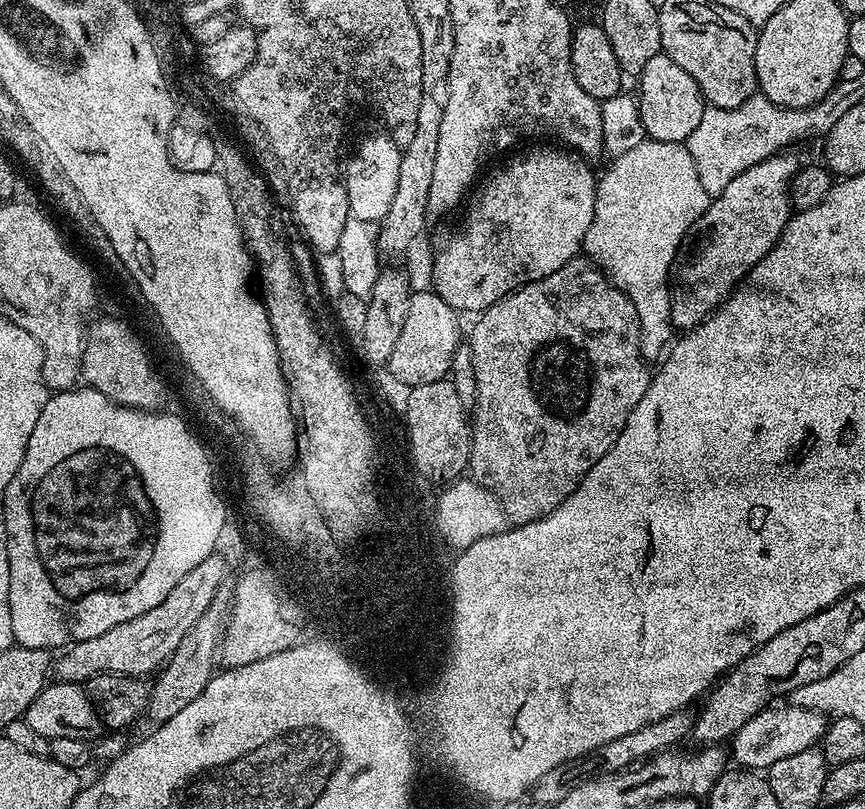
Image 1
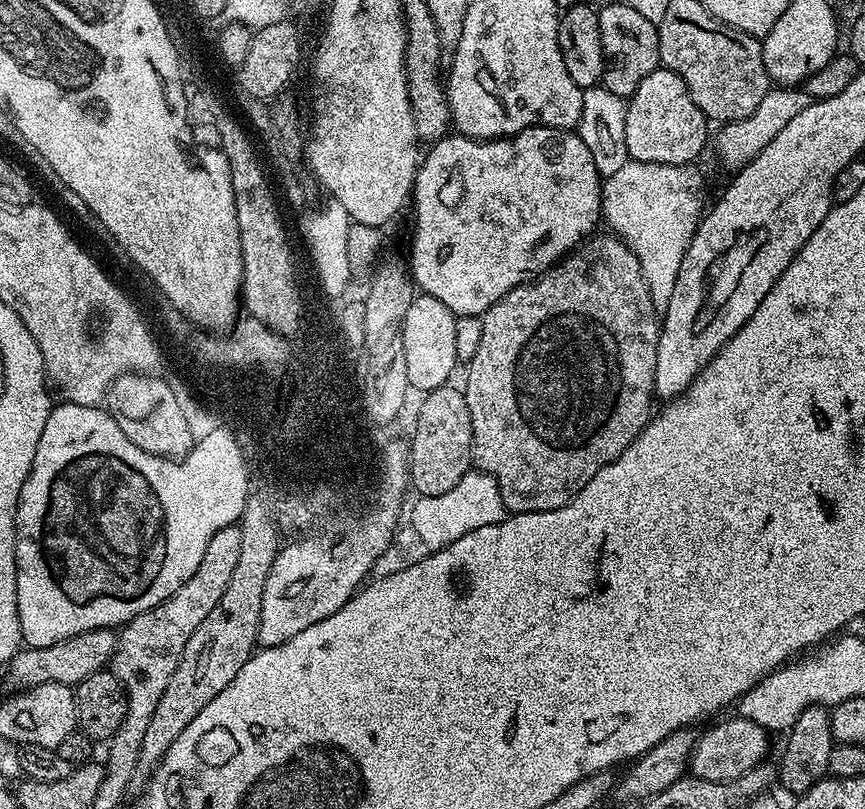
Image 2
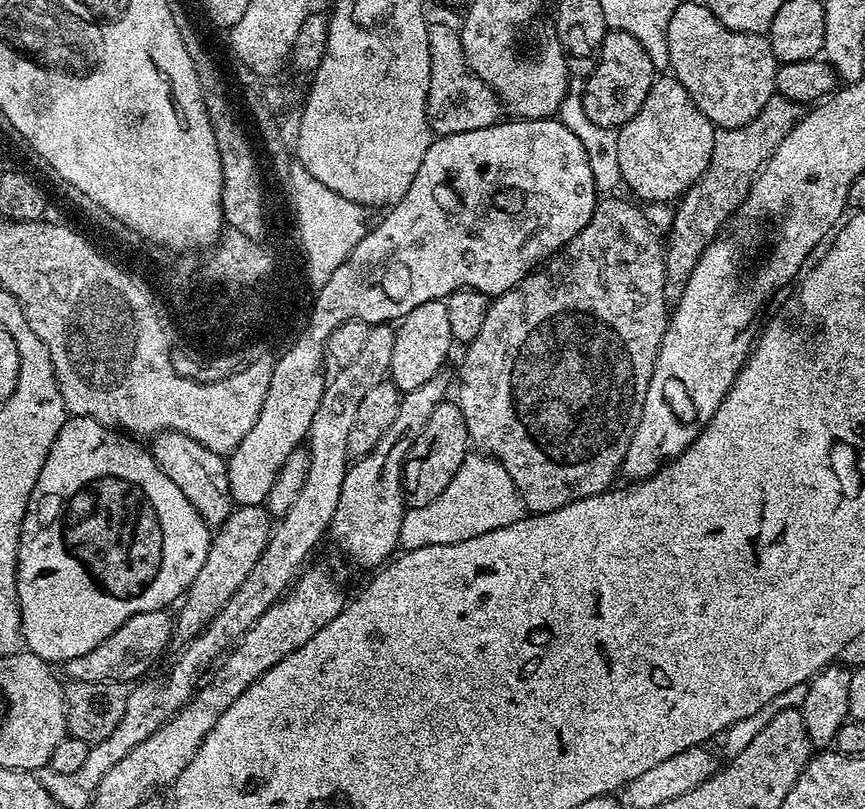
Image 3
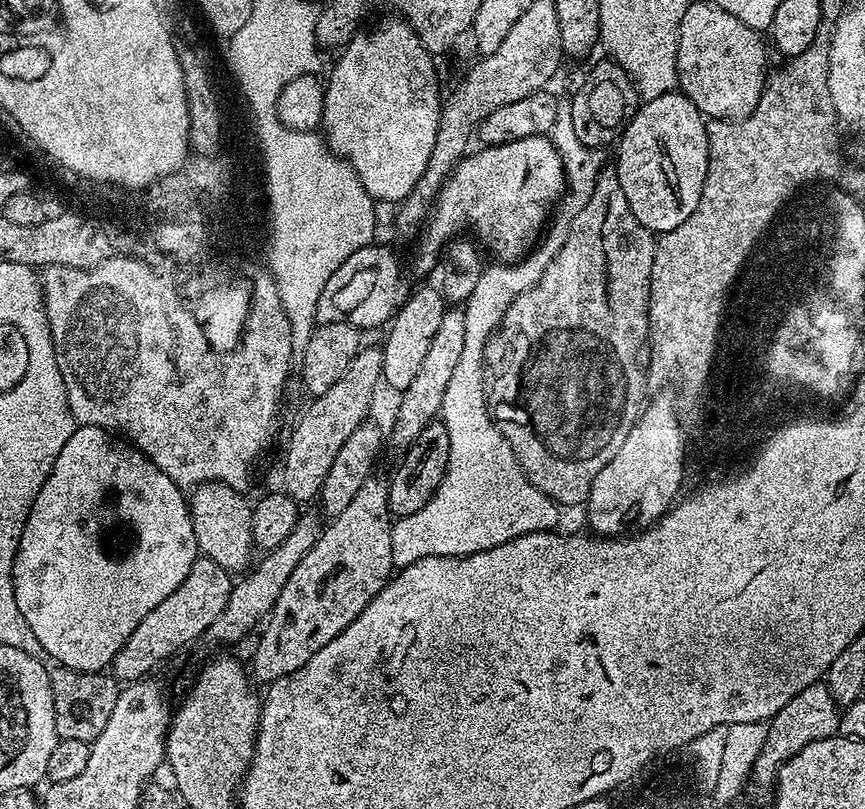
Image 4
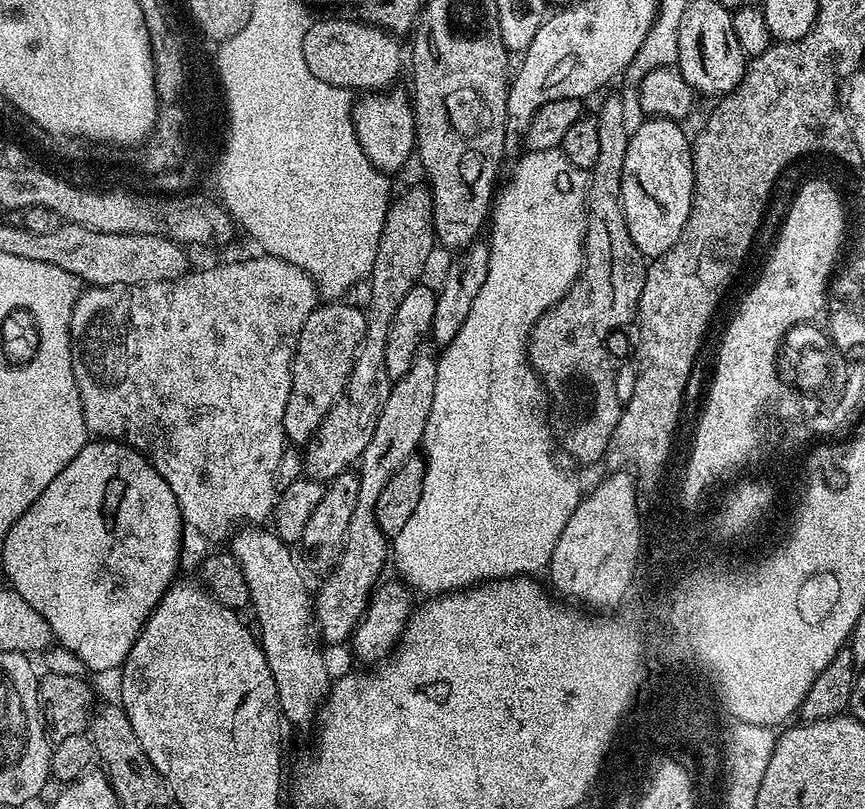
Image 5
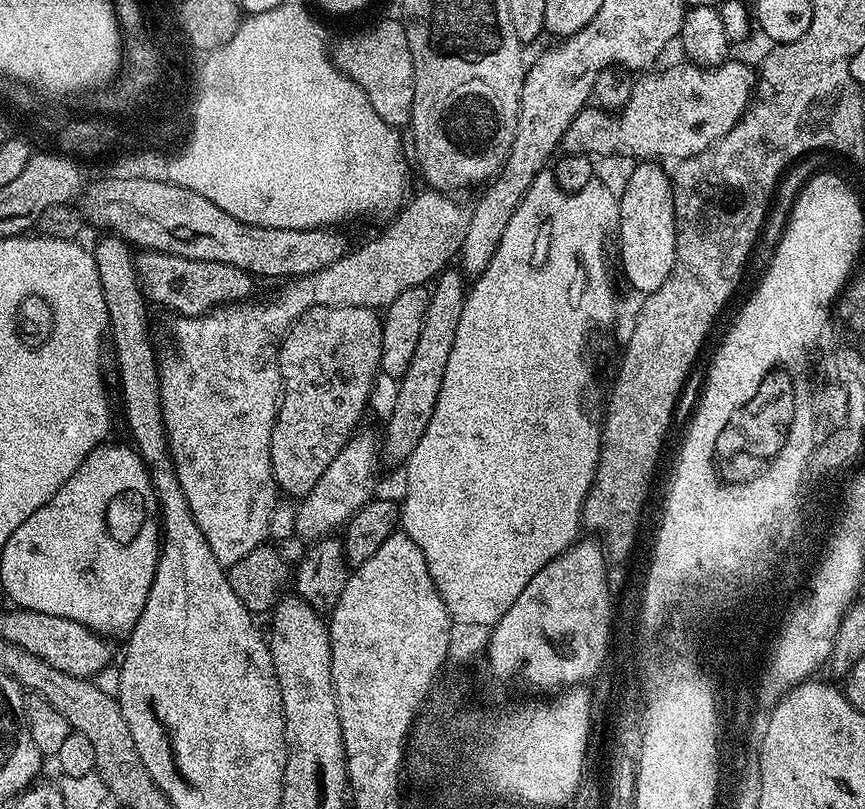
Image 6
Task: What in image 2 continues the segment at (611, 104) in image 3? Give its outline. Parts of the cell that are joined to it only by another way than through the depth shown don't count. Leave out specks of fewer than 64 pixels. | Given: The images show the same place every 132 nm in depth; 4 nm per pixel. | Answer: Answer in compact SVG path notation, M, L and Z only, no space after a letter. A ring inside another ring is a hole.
M623 2L608 4L599 9L598 30L602 34L602 50L604 51L603 88L620 97L627 98L638 90L638 82L646 78L660 62L660 30L657 24L650 22L643 14L638 14L634 6L626 6Z

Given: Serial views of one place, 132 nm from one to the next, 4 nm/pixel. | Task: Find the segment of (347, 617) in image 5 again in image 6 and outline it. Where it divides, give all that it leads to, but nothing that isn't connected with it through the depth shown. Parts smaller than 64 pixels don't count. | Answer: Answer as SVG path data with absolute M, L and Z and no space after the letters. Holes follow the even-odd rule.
M449 266L436 277L430 288L426 318L422 322L422 334L418 338L418 346L414 350L414 358L410 366L406 366L406 374L395 385L396 397L392 400L392 413L388 416L388 426L382 436L382 460L388 464L403 465L410 458L414 446L426 434L426 426L430 426L430 418L434 414L434 402L438 402L438 390L442 390L442 374L446 374L446 362L450 359L450 350L454 346L454 334L458 330L458 318L462 318L462 306L466 295L466 277L459 267Z

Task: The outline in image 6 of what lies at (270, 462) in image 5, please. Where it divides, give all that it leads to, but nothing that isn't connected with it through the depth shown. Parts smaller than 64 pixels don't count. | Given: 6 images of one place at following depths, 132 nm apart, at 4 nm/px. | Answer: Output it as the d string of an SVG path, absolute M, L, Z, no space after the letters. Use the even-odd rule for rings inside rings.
M435 190L423 191L418 193L413 200L411 197L395 213L394 219L396 221L381 236L374 237L369 244L364 244L361 248L353 247L341 260L334 262L328 268L311 272L305 276L291 277L287 282L281 283L284 285L281 286L280 293L277 296L272 296L269 300L253 299L251 302L229 304L209 312L207 316L180 316L177 319L177 324L173 326L172 332L176 335L176 348L180 351L180 357L160 368L160 405L162 406L164 425L168 435L168 449L174 461L174 470L178 474L178 482L182 482L182 494L186 494L186 502L190 502L190 510L194 514L194 522L198 522L202 534L206 534L206 542L210 542L210 550L214 550L214 558L218 558L220 564L227 566L234 562L239 562L242 558L246 558L246 554L250 554L253 550L259 548L261 544L265 543L270 536L268 533L270 514L278 501L276 479L272 473L272 463L270 462L270 438L280 414L280 397L282 395L280 344L284 341L284 336L288 333L289 328L292 327L292 323L303 312L310 310L314 306L358 306L359 308L383 310L387 308L390 302L394 302L394 298L398 298L398 294L402 294L402 290L419 288L435 281L436 277L453 263L454 257L459 253L462 246L462 238L466 238L466 226L470 226L472 208L469 205L464 205L460 198L457 198L455 195Z

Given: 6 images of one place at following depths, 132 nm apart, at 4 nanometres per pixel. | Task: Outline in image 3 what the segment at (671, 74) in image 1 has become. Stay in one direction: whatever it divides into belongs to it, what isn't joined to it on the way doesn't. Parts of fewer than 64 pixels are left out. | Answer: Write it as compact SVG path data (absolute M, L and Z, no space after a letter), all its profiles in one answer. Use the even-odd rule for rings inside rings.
M671 74L657 75L646 102L642 102L642 110L617 131L623 187L628 187L637 201L648 204L679 201L690 185L699 184L714 150L715 133L716 128L706 114L686 94L686 86Z

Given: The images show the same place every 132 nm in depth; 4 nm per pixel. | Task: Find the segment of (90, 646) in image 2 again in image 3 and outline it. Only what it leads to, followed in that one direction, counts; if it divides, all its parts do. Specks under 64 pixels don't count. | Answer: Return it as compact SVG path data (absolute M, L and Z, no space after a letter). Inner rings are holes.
M167 611L139 612L134 614L106 642L94 646L86 654L78 654L78 658L65 660L62 672L69 681L78 682L131 682L147 677L148 672L156 664L156 659L168 648L168 643L174 640L174 620ZM148 672L148 673L147 673ZM140 676L140 677L139 677Z

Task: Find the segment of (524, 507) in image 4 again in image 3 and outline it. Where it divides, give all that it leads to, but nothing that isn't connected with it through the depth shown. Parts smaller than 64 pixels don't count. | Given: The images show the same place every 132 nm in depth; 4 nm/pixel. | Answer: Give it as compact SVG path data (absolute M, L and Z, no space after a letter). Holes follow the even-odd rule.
M470 454L462 462L454 482L421 508L408 508L402 518L399 547L418 550L422 546L446 546L454 542L466 542L478 534L510 526L510 522L522 519L520 496L516 493L510 474L487 454Z

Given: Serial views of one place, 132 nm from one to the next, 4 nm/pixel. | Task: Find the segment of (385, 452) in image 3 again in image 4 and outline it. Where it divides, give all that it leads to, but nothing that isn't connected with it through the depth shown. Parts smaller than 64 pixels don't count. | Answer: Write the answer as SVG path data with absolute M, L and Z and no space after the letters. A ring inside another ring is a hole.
M460 306L449 307L442 314L442 322L438 325L438 331L434 334L434 342L430 342L430 350L418 375L410 381L404 392L399 393L400 405L396 408L396 421L390 428L390 440L400 447L400 450L407 449L408 445L415 442L418 434L427 424L433 423L439 417L442 398L446 394L446 385L458 367L458 361L462 355L462 345L466 339L466 318L464 309Z

